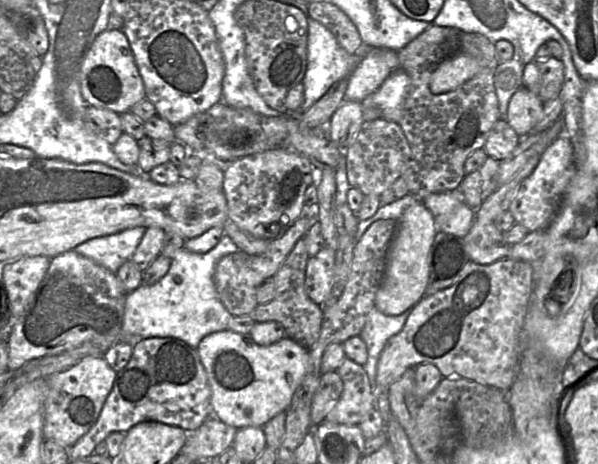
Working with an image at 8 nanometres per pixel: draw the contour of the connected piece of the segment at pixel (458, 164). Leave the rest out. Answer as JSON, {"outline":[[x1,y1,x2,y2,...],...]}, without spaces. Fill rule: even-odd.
{"outline":[[431,24,426,30,398,51,400,66,411,79,411,84,404,101,399,121,410,147,410,158,401,175,409,189,409,194,423,198,430,193,455,191,466,175,464,165,467,158,477,149,483,148,487,136,501,119,499,103,494,87,494,72,499,64,495,43,486,36,475,32,464,32,457,28],[456,51,462,51,477,56,481,70,457,89,433,94,430,90,430,80,438,64]]}

